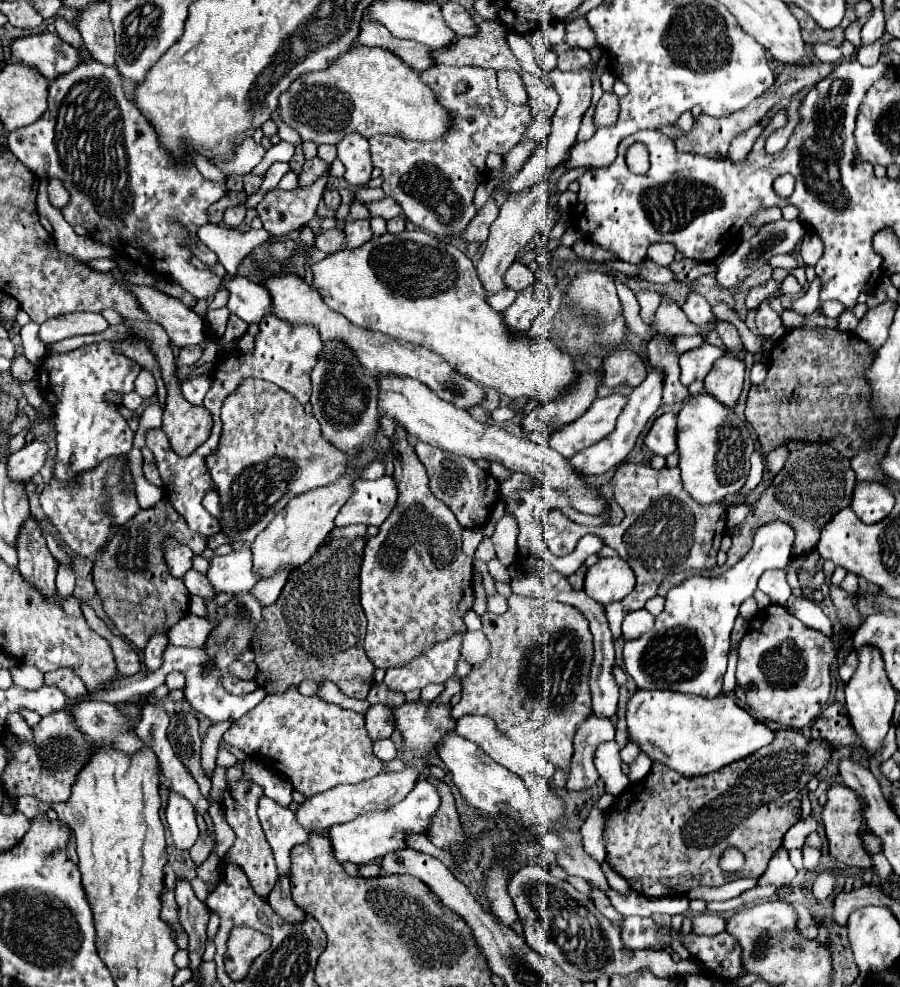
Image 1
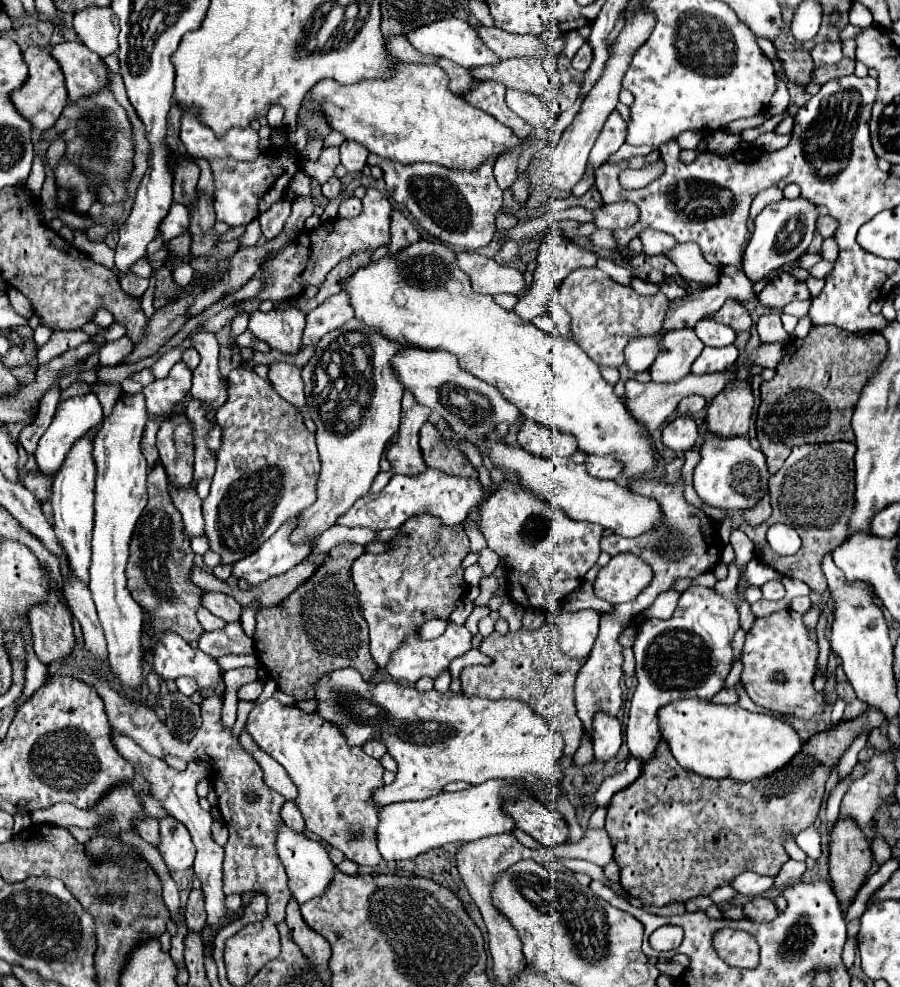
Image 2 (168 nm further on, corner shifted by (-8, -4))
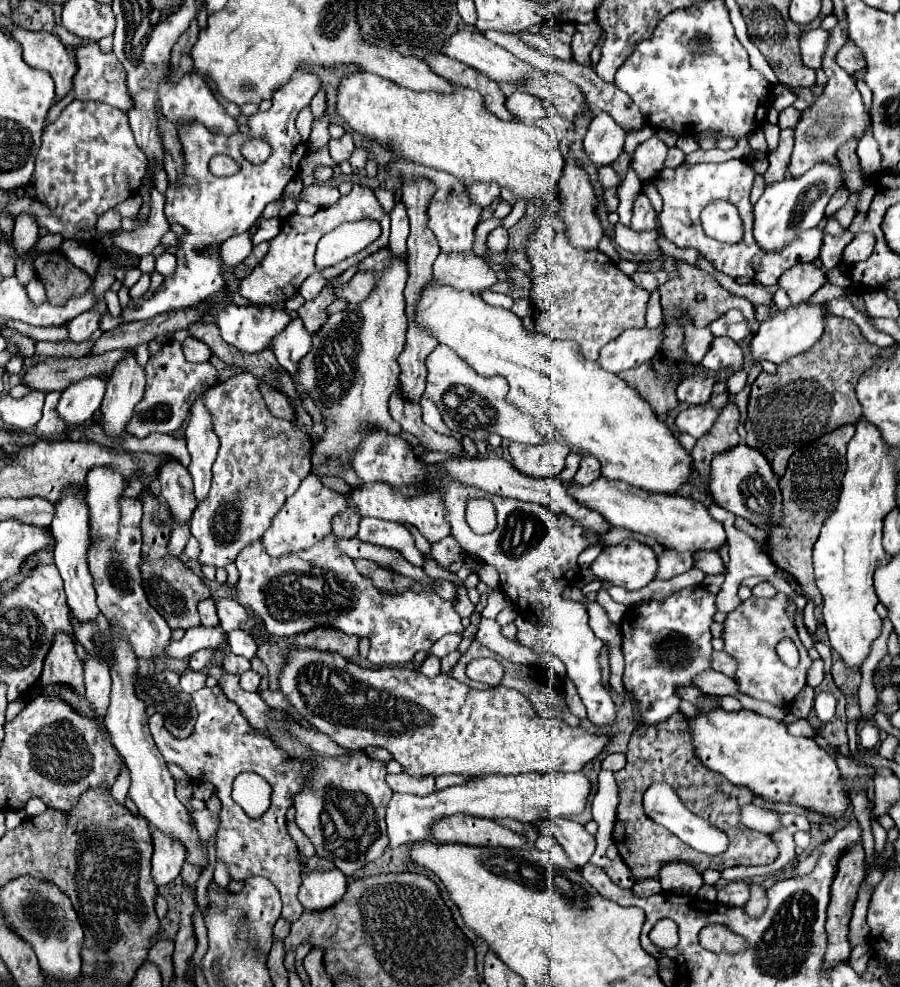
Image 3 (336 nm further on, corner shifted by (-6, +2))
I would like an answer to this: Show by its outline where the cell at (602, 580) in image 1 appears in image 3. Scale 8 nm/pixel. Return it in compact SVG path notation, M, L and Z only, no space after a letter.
M623 540L605 546L591 564L591 570L599 580L611 586L639 590L655 578L657 556L649 546L637 540Z

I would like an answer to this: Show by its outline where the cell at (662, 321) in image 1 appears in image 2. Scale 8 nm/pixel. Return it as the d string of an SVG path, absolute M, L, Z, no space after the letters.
M593 266L571 272L557 286L557 302L571 316L571 338L587 352L587 356L597 366L619 368L623 364L621 350L629 338L649 336L661 330L669 300L661 292L655 296L641 296L631 286L617 284L613 278Z

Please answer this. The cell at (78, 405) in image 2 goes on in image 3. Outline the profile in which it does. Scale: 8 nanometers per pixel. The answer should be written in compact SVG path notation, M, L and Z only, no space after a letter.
M83 378L61 392L57 414L67 426L79 426L93 420L105 394L105 378Z

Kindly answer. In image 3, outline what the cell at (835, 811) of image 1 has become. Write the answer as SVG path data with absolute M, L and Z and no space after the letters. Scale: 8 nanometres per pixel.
M853 844L853 848L847 848L847 852L839 858L839 870L835 874L835 880L831 884L831 904L829 904L829 912L827 912L827 934L829 934L829 948L825 954L827 964L835 964L835 962L847 962L849 954L851 954L851 946L847 942L847 932L849 932L849 920L851 920L851 912L853 912L853 904L857 900L857 890L861 886L865 878L865 852L863 852L863 844Z

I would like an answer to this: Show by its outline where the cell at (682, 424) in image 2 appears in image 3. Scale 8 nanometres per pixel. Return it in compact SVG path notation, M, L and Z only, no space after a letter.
M701 404L701 406L689 406L687 410L681 410L675 418L675 428L683 434L691 434L693 438L701 438L713 422L717 420L719 410L715 410L711 404Z

